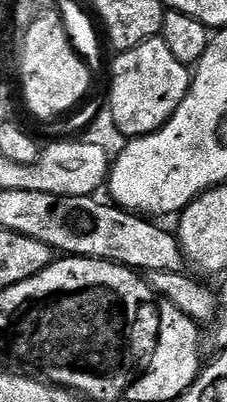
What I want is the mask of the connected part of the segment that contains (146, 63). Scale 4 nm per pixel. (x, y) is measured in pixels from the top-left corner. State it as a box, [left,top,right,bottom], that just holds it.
[116,35,191,138]

